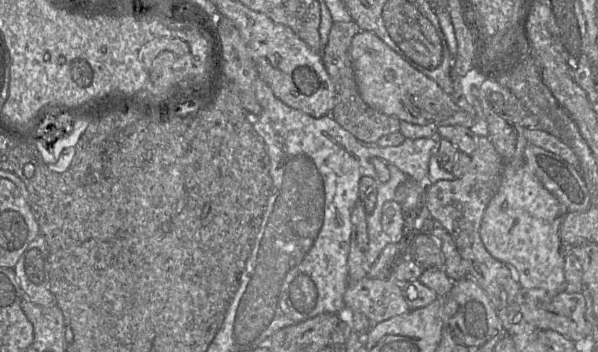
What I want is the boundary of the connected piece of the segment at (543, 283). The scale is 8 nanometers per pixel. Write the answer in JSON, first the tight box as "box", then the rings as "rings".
{"box":[480,163,566,296],"rings":[[[525,163],[522,167],[503,164],[501,184],[483,214],[480,237],[491,256],[513,269],[523,289],[543,289],[556,296],[566,287],[560,253],[560,227],[565,215],[559,201]]]}

